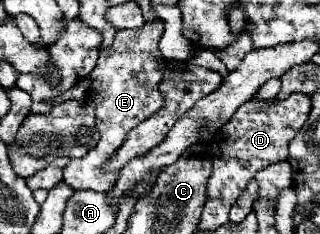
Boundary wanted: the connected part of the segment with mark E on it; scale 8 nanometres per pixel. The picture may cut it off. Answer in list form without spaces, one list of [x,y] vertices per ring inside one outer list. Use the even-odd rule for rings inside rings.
[[[146,23],[140,29],[120,29],[110,47],[100,51],[98,63],[90,77],[94,79],[90,87],[90,99],[96,105],[98,131],[100,141],[90,155],[82,159],[72,159],[64,171],[64,183],[70,183],[74,189],[94,189],[94,191],[110,191],[118,179],[118,175],[104,173],[104,161],[122,145],[128,131],[148,119],[152,113],[162,107],[162,95],[158,91],[158,83],[162,79],[162,69],[166,67],[166,59],[158,51],[158,41],[162,37],[164,23]]]

